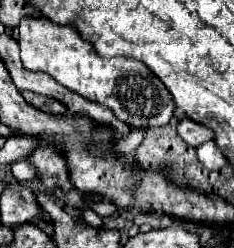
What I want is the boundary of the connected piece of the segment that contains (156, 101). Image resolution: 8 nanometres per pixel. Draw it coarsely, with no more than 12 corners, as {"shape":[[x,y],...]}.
{"shape":[[22,19],[20,57],[132,129],[174,101],[140,61],[102,59],[69,25]]}

